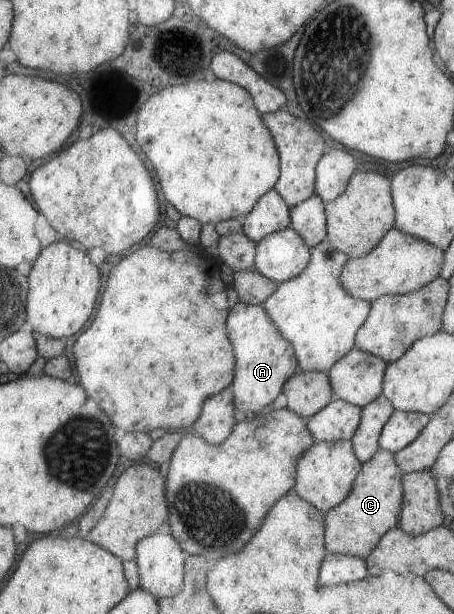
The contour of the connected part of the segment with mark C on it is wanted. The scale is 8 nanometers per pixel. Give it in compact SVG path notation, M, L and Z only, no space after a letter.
M379 449L368 462L361 463L361 471L345 501L325 512L325 547L328 553L344 554L363 560L373 553L382 535L389 529L396 528L399 522L402 509L401 475L393 454L386 450Z

